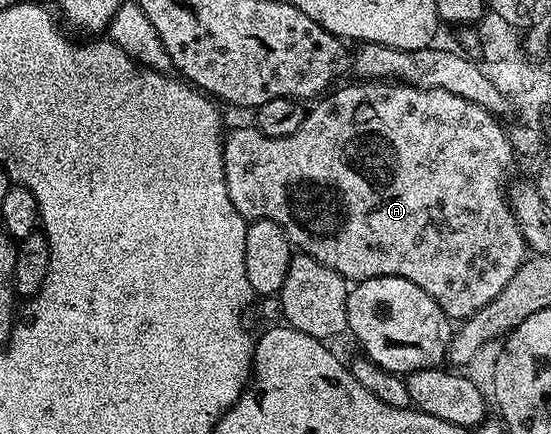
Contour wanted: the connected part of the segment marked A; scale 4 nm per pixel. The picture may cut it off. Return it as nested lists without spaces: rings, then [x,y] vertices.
[[[397,81],[353,82],[347,87],[340,88],[339,91],[331,90],[325,97],[319,98],[313,104],[315,107],[309,108],[305,121],[300,125],[300,129],[296,129],[294,135],[279,139],[268,137],[254,125],[238,127],[231,135],[229,132],[222,145],[228,197],[232,197],[232,205],[236,205],[236,209],[247,221],[255,219],[276,221],[276,225],[284,229],[291,244],[301,254],[310,255],[316,261],[328,265],[328,269],[340,273],[343,279],[361,281],[393,275],[404,277],[412,281],[412,285],[420,285],[420,289],[424,289],[428,297],[435,299],[447,319],[451,321],[469,319],[480,309],[484,309],[506,288],[512,277],[516,277],[516,271],[528,258],[527,241],[522,235],[521,226],[510,207],[508,198],[506,178],[514,167],[516,148],[507,128],[505,126],[502,128],[503,120],[488,109],[464,97],[456,97],[456,93],[446,93],[444,89],[420,89]]]

